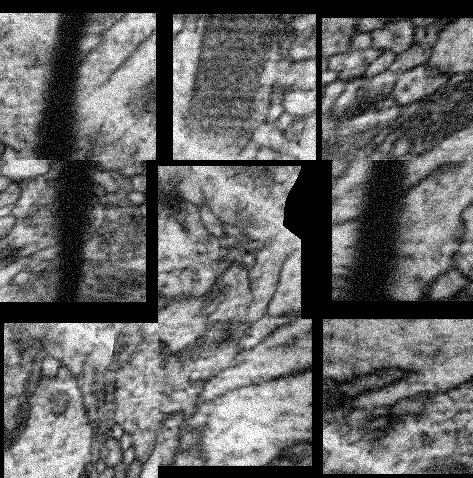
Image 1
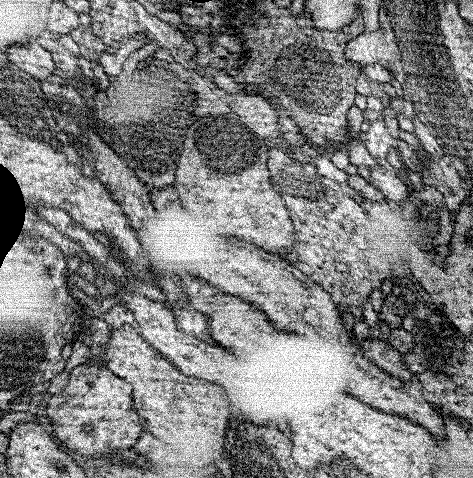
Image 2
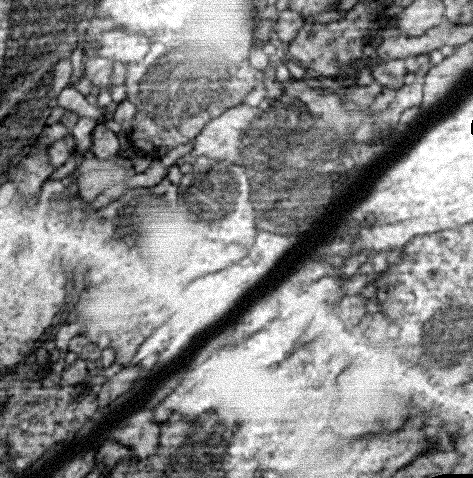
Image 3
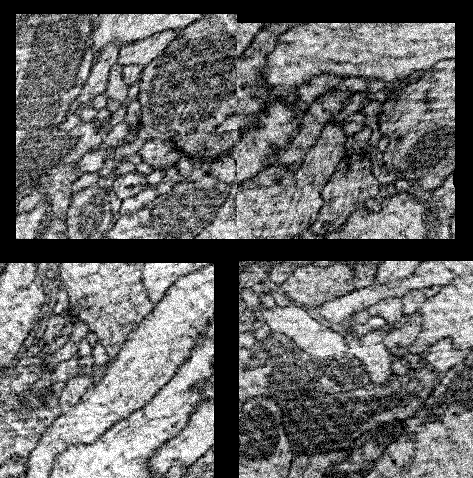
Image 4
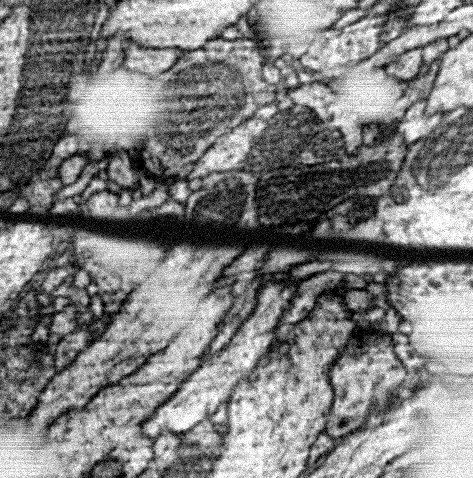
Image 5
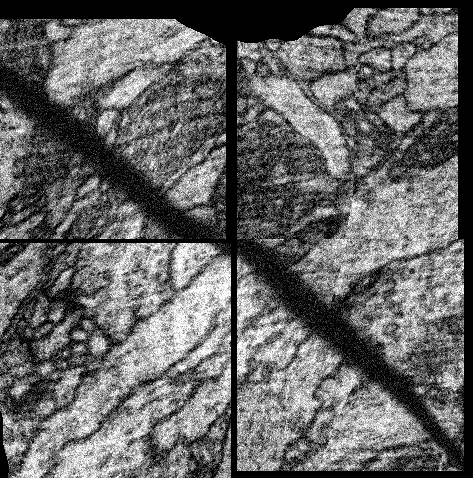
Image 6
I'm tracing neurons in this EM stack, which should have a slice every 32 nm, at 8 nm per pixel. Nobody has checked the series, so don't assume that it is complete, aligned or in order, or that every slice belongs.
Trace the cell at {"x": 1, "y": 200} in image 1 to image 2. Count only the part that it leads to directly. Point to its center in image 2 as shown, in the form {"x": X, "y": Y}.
{"x": 362, "y": 86}

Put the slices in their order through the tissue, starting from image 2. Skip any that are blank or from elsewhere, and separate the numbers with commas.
2, 1, 3, 5, 4, 6

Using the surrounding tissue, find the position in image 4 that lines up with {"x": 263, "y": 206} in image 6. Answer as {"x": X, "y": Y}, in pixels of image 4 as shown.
{"x": 319, "y": 413}

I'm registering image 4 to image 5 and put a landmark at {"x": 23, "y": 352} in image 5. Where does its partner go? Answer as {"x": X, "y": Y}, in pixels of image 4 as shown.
{"x": 30, "y": 395}

